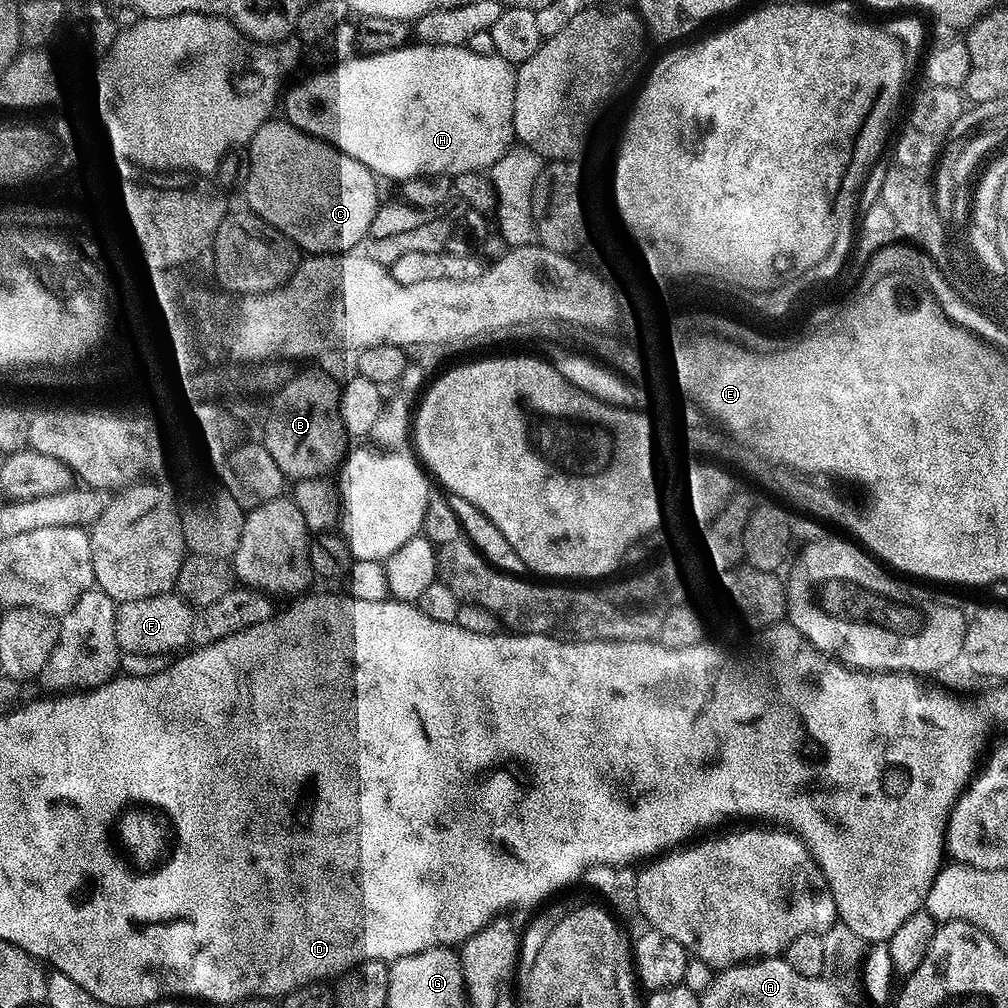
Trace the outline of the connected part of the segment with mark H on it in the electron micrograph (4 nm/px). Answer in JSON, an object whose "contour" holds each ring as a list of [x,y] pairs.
{"contour":[[[408,42],[403,48],[386,50],[382,54],[355,54],[347,60],[333,63],[329,72],[320,72],[317,76],[308,76],[300,80],[292,89],[289,87],[282,96],[282,108],[284,104],[283,119],[289,120],[295,128],[308,132],[318,140],[327,140],[335,146],[339,152],[350,154],[358,162],[362,162],[377,177],[403,182],[412,180],[415,176],[446,176],[454,178],[458,174],[467,172],[484,172],[491,169],[502,154],[514,144],[514,86],[516,85],[516,68],[510,62],[506,62],[501,56],[487,56],[486,54],[474,54],[474,50],[468,47],[438,46],[437,44],[421,44]]]}

